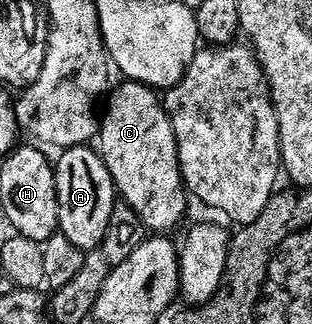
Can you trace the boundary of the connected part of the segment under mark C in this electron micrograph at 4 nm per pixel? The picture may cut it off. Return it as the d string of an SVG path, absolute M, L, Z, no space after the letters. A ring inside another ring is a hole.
M120 80L115 86L116 83L107 95L108 107L105 110L103 107L102 110L98 131L98 153L104 159L123 205L134 208L134 212L142 220L145 231L172 232L168 230L174 229L184 218L184 198L186 199L186 187L183 178L180 177L174 128L170 124L168 113L164 111L161 95L153 87L131 80Z

